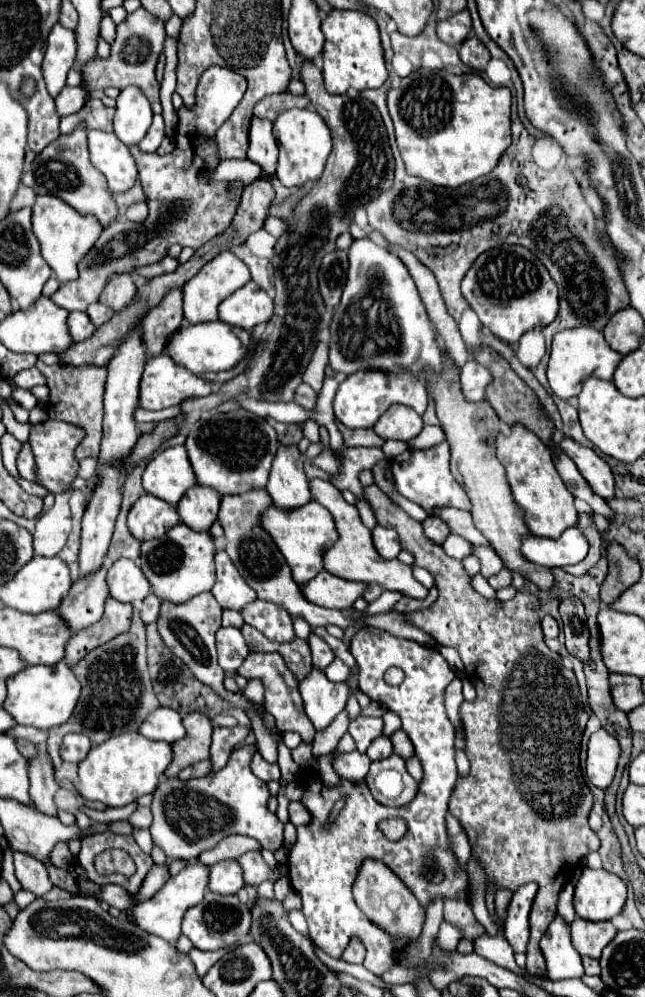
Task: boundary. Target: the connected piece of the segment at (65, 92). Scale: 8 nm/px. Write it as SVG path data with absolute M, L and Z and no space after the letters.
M64 87L60 91L60 95L56 97L56 109L58 109L58 115L70 115L74 111L78 111L82 105L84 105L84 99L86 99L86 91L84 87Z

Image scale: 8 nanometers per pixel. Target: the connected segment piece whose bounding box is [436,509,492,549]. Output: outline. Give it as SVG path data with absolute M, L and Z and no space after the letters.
M440 509L436 511L436 517L444 519L448 525L450 525L450 531L468 539L472 545L484 545L484 547L490 547L492 545L488 543L488 539L484 539L484 535L480 531L476 531L474 523L472 523L472 517L468 511L458 511L458 509Z

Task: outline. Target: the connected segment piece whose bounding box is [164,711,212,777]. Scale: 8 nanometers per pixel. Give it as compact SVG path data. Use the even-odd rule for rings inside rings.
M192 711L182 717L186 735L172 743L172 763L164 771L166 777L178 775L184 767L202 761L210 755L210 743L212 743L212 723L206 715Z

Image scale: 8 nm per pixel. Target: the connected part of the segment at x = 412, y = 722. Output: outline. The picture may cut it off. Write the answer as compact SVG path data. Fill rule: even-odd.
M374 627L360 629L352 637L350 653L360 665L360 691L366 693L372 701L384 703L390 711L400 715L402 729L414 743L416 757L422 763L424 777L418 785L416 797L408 805L386 807L372 797L366 781L354 783L340 779L336 787L326 787L316 771L306 769L302 775L304 793L300 803L308 809L312 819L308 825L296 827L298 841L288 853L288 875L292 887L302 897L302 911L314 945L330 957L340 959L350 937L358 935L366 947L364 967L372 973L384 973L396 963L396 943L384 929L366 919L352 895L352 885L366 859L376 859L388 865L414 893L422 909L426 909L434 899L466 897L468 873L454 859L446 831L448 799L458 777L454 763L454 727L444 709L444 689L454 679L454 671L436 649L422 647L416 641L398 639ZM390 667L400 667L406 675L404 683L398 687L388 687L384 683L384 673ZM340 795L348 797L346 805L340 809L336 823L332 827L324 827L324 821L328 821L328 815ZM390 817L402 817L408 823L408 833L400 841L388 841L378 829L378 823Z

